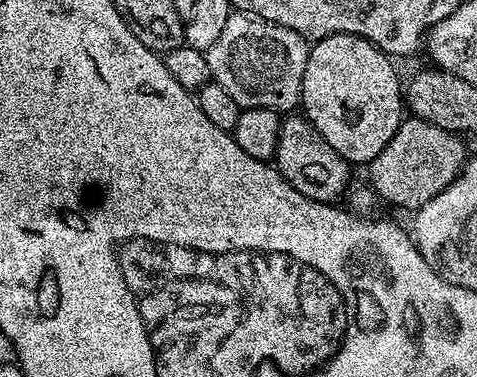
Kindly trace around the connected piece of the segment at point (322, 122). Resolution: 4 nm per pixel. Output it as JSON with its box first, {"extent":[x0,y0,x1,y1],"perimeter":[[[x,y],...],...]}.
{"extent":[300,33,403,166],"perimeter":[[[336,33],[324,37],[321,41],[312,42],[307,59],[307,71],[303,71],[300,108],[309,122],[339,151],[343,160],[354,166],[368,166],[391,143],[395,131],[403,120],[403,81],[397,78],[393,70],[394,62],[382,49],[377,49],[371,42],[350,33]]]}

